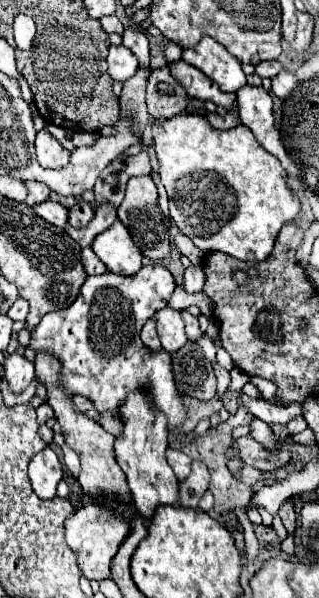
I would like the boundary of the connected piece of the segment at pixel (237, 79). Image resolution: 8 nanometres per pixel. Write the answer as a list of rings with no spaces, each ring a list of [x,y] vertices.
[[[204,35],[196,47],[184,49],[182,59],[200,69],[226,93],[234,93],[246,85],[246,75],[242,71],[240,61],[234,55],[230,55],[224,45],[216,43],[216,39],[208,35]]]

